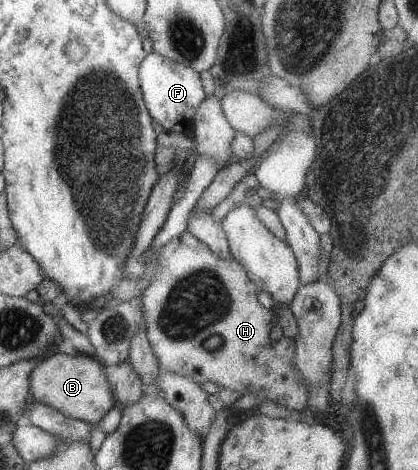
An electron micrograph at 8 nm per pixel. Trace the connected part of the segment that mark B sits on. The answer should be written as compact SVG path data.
M84 353L50 354L38 362L29 375L29 393L34 401L57 409L67 418L98 424L116 405L102 362Z

